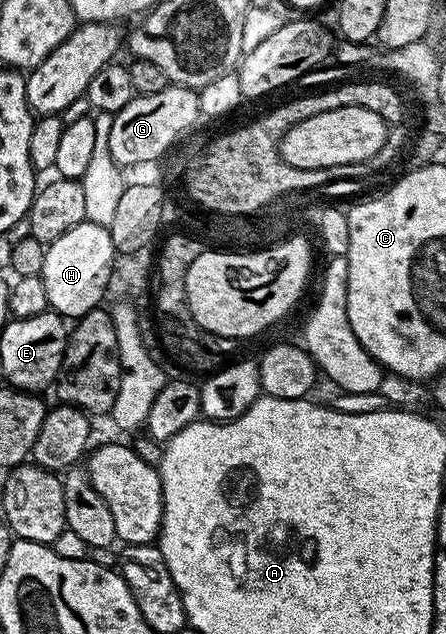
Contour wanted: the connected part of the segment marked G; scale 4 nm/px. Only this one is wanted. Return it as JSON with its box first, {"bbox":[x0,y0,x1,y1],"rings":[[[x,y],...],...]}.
{"bbox":[109,84,200,168],"rings":[[[170,84],[164,91],[153,92],[152,95],[140,94],[113,115],[109,152],[121,168],[146,161],[159,162],[162,154],[200,118],[198,93],[188,86]]]}

